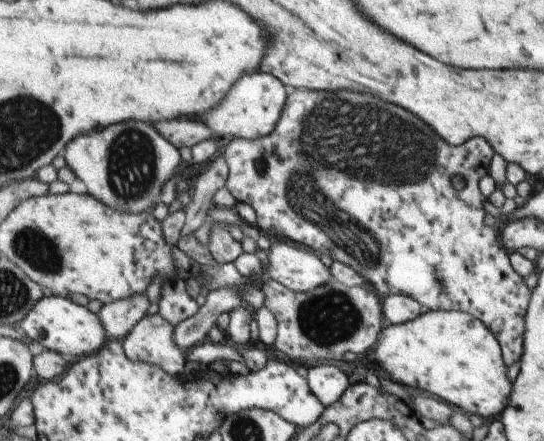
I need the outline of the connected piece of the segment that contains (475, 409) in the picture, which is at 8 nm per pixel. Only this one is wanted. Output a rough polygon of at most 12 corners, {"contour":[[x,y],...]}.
{"contour":[[465,311],[379,331],[374,360],[409,389],[495,420],[504,350]]}

